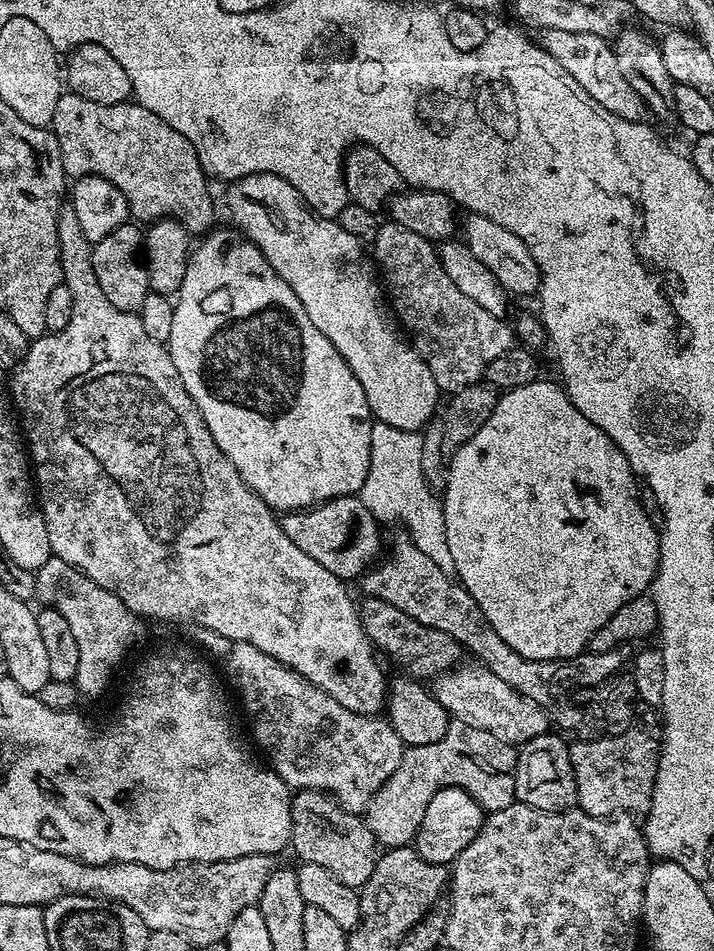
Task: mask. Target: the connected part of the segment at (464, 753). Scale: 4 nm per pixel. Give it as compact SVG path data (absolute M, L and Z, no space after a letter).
M453 719L446 734L430 746L408 746L402 754L402 762L394 774L374 794L366 809L366 823L377 845L385 849L402 848L416 839L416 831L422 826L422 814L430 806L430 798L440 788L465 788L485 813L506 810L517 803L514 774L517 749L494 738L478 726Z

